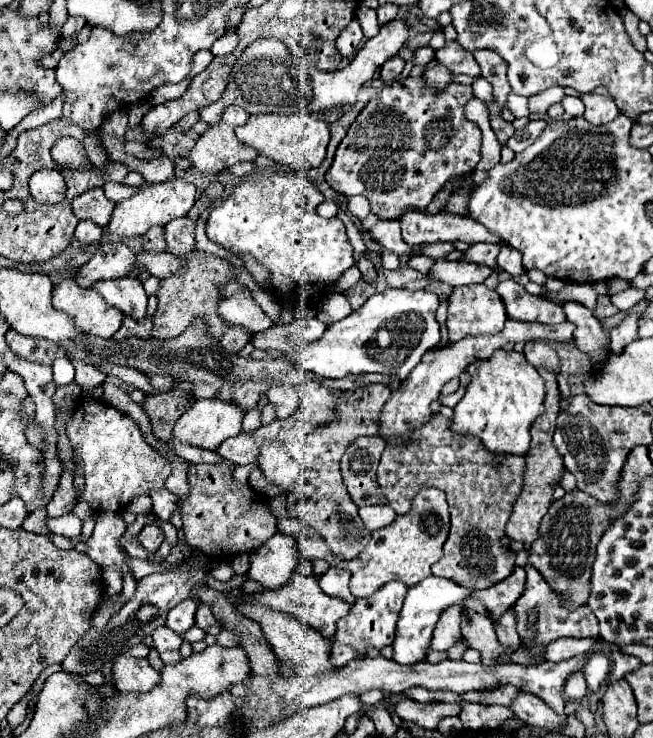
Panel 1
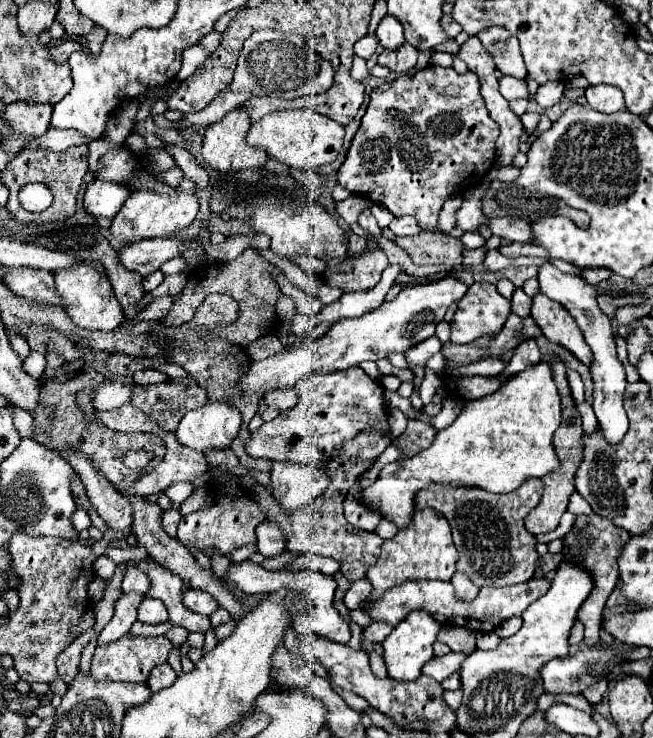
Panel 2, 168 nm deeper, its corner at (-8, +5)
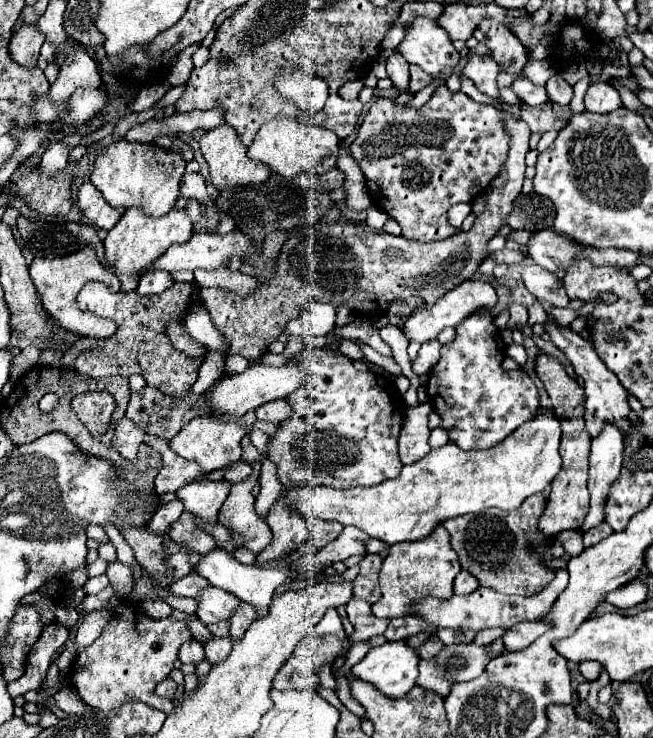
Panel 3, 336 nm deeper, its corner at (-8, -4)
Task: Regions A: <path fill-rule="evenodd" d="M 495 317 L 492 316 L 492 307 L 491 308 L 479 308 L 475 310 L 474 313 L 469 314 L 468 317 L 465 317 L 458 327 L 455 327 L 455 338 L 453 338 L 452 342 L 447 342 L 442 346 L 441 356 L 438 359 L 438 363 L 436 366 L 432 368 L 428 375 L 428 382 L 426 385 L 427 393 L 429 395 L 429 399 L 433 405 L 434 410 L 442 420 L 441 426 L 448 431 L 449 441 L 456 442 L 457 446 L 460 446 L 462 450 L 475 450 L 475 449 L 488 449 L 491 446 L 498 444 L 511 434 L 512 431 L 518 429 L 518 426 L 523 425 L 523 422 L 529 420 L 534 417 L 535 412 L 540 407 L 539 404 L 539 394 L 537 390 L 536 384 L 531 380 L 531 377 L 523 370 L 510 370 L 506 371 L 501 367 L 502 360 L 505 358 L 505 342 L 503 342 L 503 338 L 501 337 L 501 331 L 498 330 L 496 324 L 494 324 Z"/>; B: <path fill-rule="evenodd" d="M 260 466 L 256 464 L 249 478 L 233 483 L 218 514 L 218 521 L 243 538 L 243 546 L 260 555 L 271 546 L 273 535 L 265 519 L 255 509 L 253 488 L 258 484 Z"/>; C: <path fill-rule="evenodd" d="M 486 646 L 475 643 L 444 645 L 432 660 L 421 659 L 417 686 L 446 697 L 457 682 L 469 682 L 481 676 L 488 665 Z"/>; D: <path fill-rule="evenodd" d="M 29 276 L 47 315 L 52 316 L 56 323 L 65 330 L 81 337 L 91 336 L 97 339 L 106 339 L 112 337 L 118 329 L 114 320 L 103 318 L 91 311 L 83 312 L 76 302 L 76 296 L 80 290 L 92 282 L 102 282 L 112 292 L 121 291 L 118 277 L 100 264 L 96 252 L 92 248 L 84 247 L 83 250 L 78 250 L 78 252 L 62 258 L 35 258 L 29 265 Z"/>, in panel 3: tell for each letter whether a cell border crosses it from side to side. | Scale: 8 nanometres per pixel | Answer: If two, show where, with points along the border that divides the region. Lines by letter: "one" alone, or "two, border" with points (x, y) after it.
A: one
B: one
C: one
D: one

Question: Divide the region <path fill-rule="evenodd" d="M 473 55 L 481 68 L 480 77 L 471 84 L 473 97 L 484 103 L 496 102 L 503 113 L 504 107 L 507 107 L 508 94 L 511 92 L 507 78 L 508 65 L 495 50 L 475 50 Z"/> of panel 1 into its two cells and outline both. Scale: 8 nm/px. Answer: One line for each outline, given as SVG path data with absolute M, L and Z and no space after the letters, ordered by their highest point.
M475 50L473 55L481 68L481 76L486 78L492 86L493 102L498 104L500 112L503 113L504 107L507 107L508 94L511 92L507 78L508 65L495 50Z
M480 75L472 82L473 97L479 98L481 102L493 102L493 89L491 84Z

